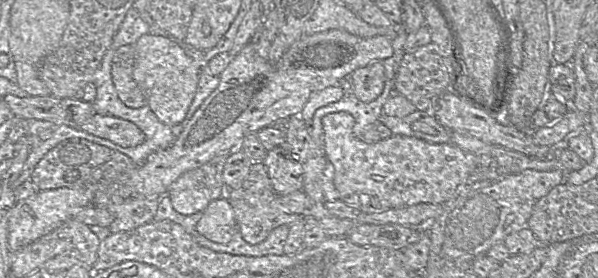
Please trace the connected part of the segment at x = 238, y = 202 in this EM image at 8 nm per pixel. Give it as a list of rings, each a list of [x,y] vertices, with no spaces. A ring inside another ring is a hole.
[[[262,161],[253,162],[249,174],[241,187],[231,190],[228,200],[234,210],[238,228],[242,238],[249,244],[255,245],[264,241],[270,232],[280,225],[292,225],[305,218],[298,214],[285,212],[275,206],[275,196],[268,175],[268,170]]]

